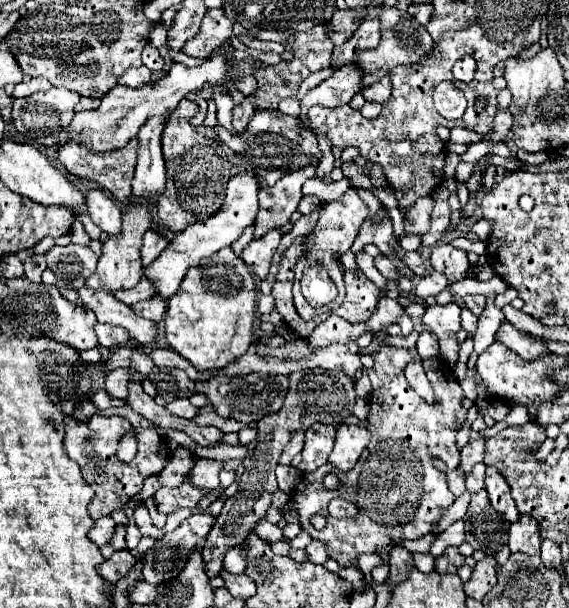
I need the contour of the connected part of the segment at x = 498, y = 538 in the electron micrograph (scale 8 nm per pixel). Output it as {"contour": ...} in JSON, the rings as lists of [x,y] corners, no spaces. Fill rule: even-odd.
{"contour":[[[486,498],[470,502],[464,522],[466,542],[472,544],[474,550],[482,550],[486,556],[496,556],[502,546],[508,544],[510,522],[506,522],[506,518],[502,518],[492,506],[486,506]]]}

